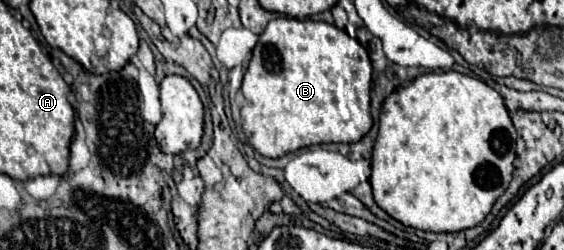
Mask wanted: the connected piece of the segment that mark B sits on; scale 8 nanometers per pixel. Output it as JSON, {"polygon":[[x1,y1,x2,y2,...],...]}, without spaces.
{"polygon":[[276,18,260,34,250,66,242,80,244,134,252,148,266,158,280,158,312,144,358,142,372,128,370,114,372,62,366,48,328,22]]}

